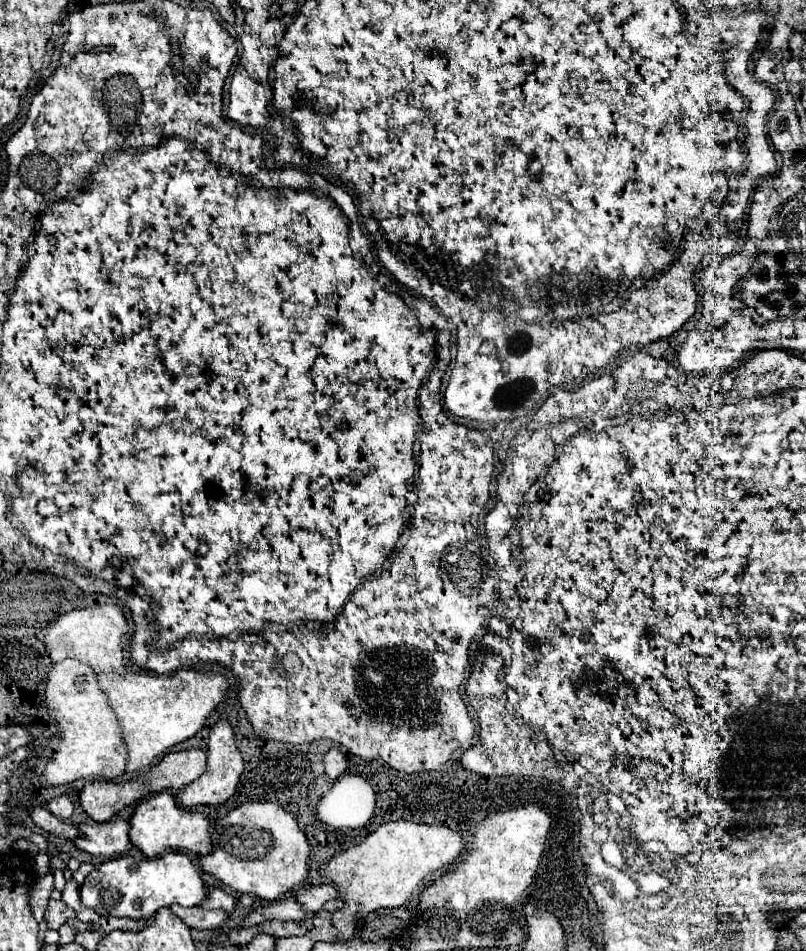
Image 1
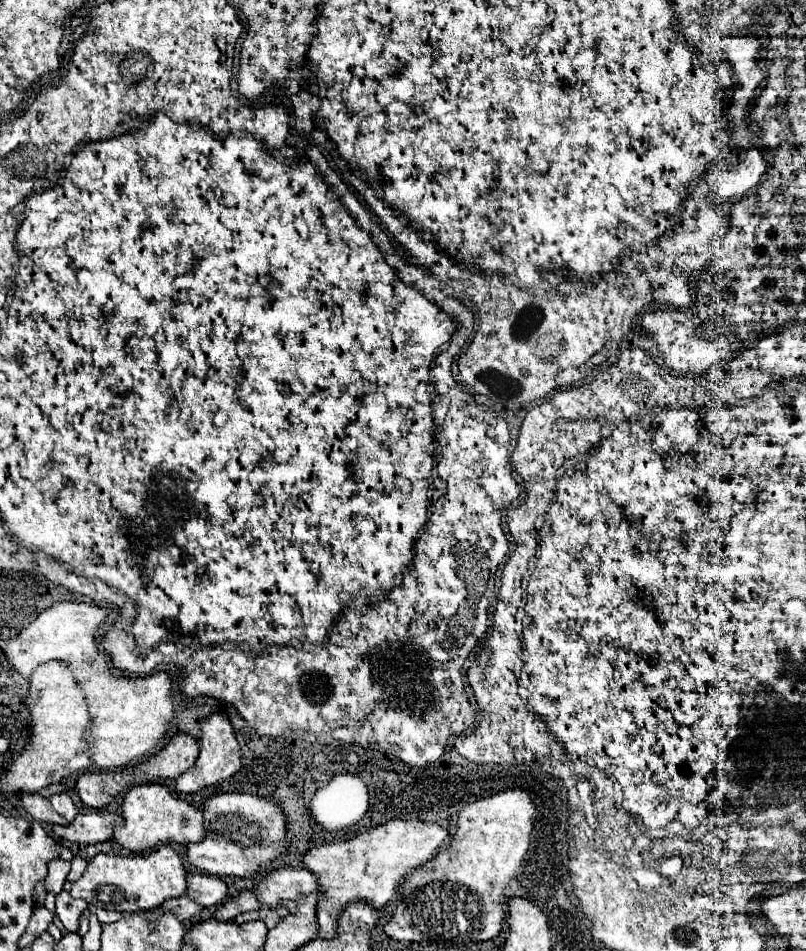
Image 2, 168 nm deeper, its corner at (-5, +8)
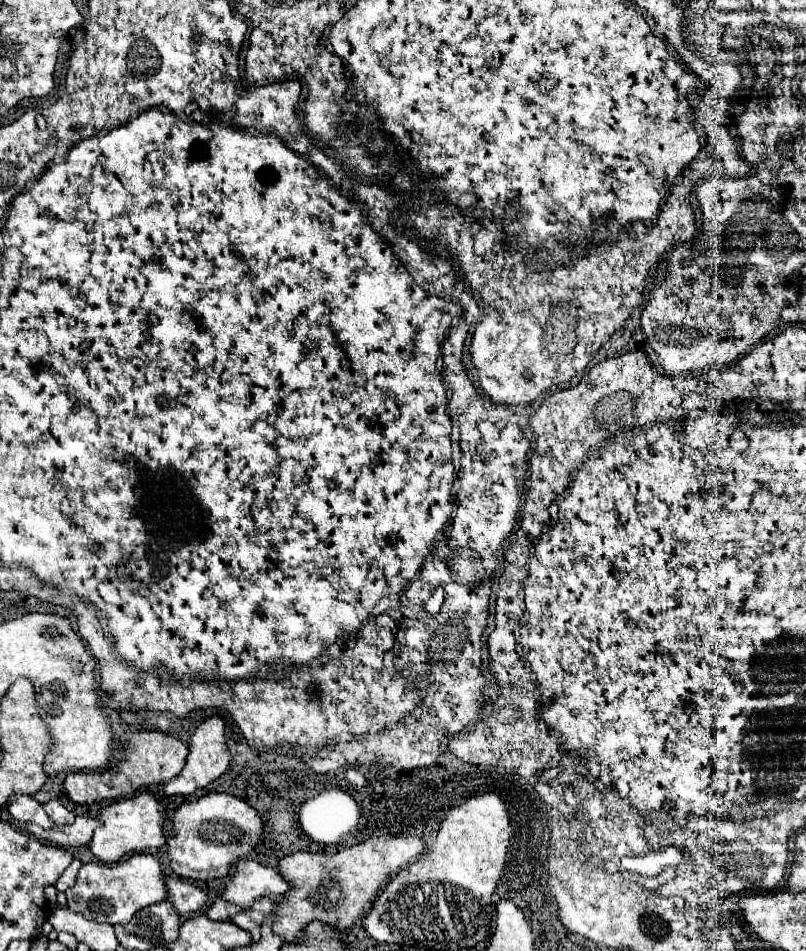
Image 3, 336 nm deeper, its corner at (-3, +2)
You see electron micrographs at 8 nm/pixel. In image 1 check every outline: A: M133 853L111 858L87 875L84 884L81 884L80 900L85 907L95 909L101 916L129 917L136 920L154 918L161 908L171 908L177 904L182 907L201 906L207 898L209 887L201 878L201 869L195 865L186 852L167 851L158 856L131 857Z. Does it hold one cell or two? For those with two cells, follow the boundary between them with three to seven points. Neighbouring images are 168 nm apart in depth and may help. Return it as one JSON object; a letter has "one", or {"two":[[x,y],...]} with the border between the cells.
{"A":"one"}

